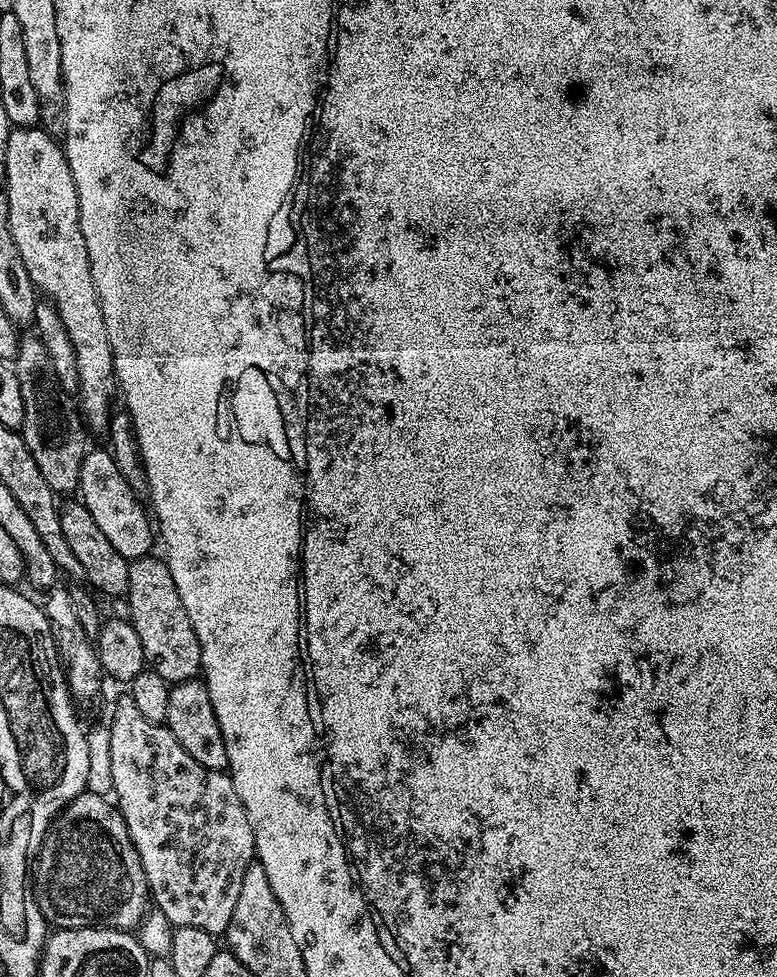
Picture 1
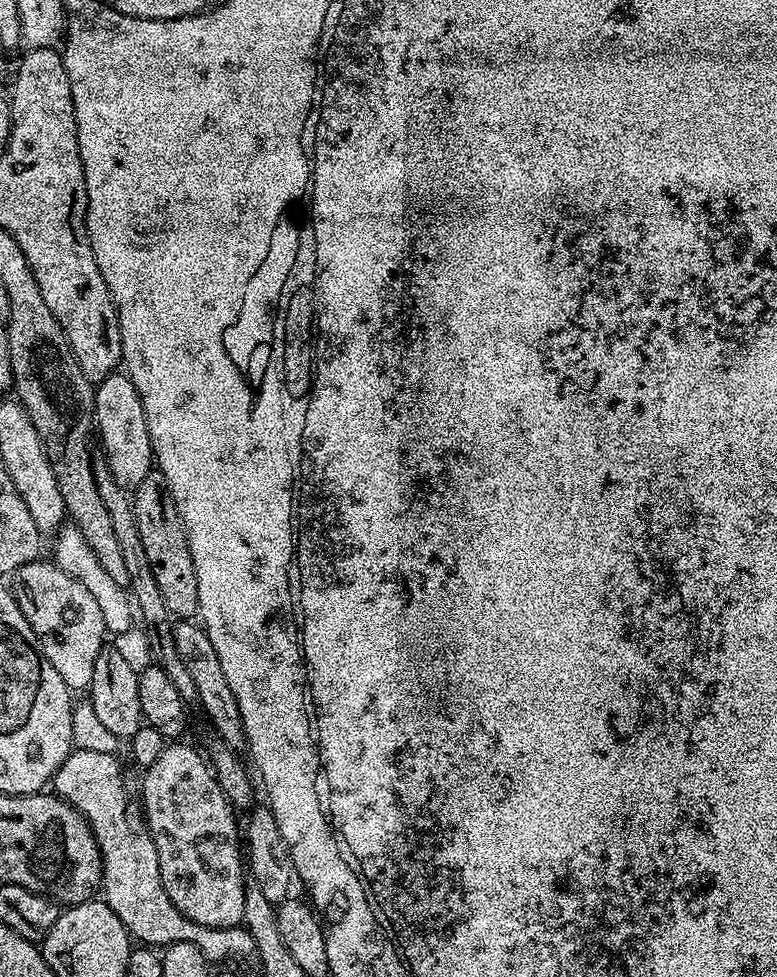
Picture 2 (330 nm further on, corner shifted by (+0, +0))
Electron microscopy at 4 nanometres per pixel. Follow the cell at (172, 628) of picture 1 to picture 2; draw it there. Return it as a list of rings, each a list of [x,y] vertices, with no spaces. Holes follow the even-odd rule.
[[[158,470],[146,474],[146,478],[142,478],[131,493],[131,498],[134,518],[138,522],[138,535],[142,537],[142,546],[146,546],[146,558],[150,562],[150,571],[154,573],[154,582],[158,582],[162,602],[166,602],[173,617],[192,620],[200,611],[198,578],[194,574],[194,558],[190,558],[184,524],[174,506],[166,478]]]

